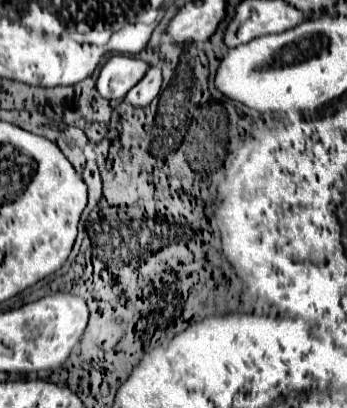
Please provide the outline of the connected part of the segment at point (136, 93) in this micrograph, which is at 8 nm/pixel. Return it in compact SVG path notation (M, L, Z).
M151 67L126 95L125 100L138 107L149 105L156 98L162 86L162 70L160 67Z

